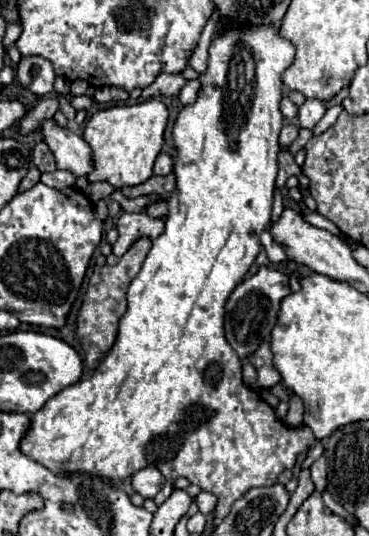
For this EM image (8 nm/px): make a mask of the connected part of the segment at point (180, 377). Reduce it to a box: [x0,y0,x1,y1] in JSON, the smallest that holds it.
[22,18,314,520]

